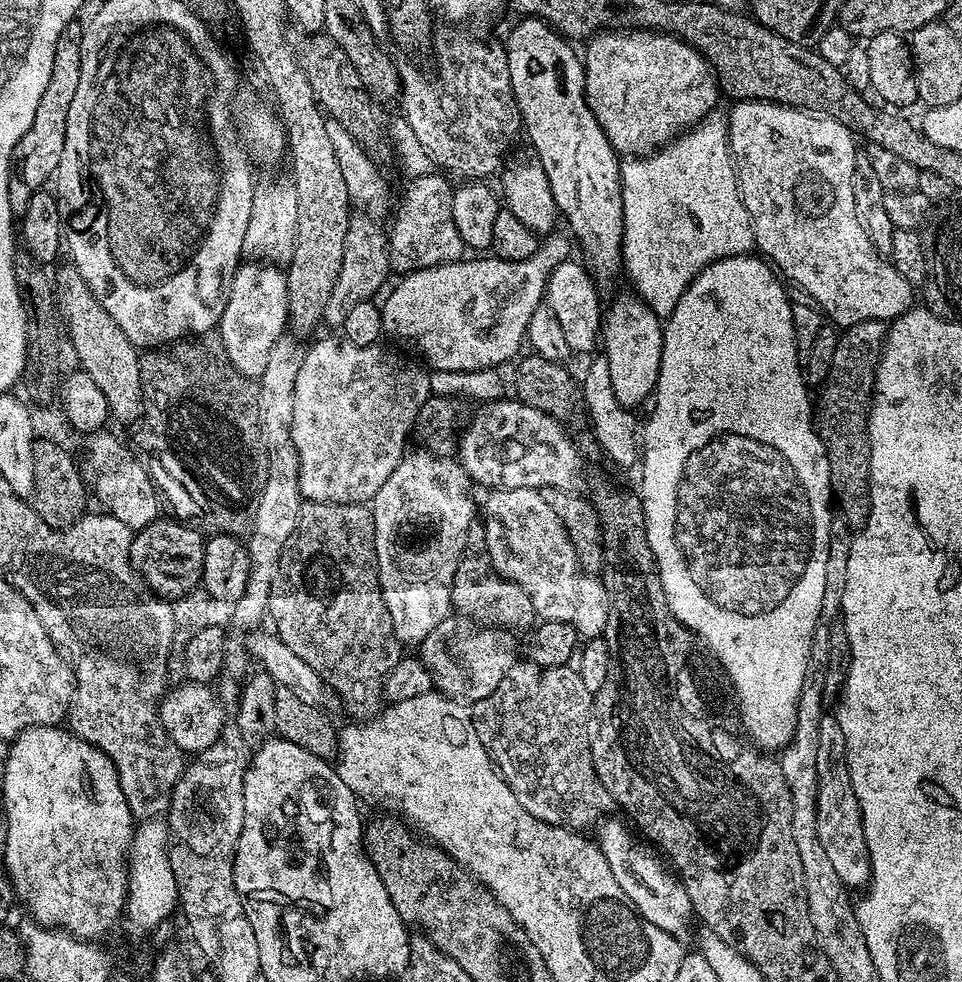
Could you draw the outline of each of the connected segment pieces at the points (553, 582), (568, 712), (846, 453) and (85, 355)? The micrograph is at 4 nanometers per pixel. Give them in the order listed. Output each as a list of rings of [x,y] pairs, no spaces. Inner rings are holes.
[[[497,488],[489,491],[484,500],[484,533],[488,557],[499,576],[512,580],[530,594],[530,602],[534,602],[534,610],[541,621],[553,620],[566,622],[574,626],[574,630],[584,638],[603,637],[608,621],[608,592],[600,576],[592,576],[580,569],[574,546],[562,526],[558,522],[558,514],[550,510],[546,498],[535,488]]]
[[[529,660],[517,662],[498,687],[471,707],[472,725],[504,780],[515,792],[522,808],[550,825],[583,831],[599,823],[614,806],[612,795],[593,764],[591,739],[594,693],[587,689],[579,671],[572,666],[542,668]]]
[[[861,320],[859,324],[849,324],[843,329],[836,341],[834,358],[828,364],[828,373],[824,383],[819,385],[820,397],[814,400],[814,423],[820,434],[820,440],[830,462],[830,486],[835,507],[840,511],[852,530],[866,527],[870,518],[870,446],[868,445],[868,413],[870,411],[870,393],[873,391],[874,366],[880,362],[880,353],[884,346],[886,324],[882,320]]]
[[[65,262],[54,272],[54,276],[58,281],[58,308],[66,325],[67,339],[68,336],[72,339],[72,348],[80,359],[79,367],[86,374],[90,374],[102,394],[106,394],[108,410],[113,421],[139,421],[144,398],[140,390],[140,352],[137,345],[132,344],[130,338],[126,338],[124,331],[114,322],[114,318],[110,318],[110,314],[102,310],[102,306],[94,298],[75,266]]]

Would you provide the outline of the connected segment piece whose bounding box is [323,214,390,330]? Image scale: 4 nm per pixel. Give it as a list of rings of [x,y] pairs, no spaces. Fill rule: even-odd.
[[[368,214],[353,215],[348,221],[344,249],[342,250],[342,270],[338,274],[338,282],[334,284],[334,294],[330,294],[330,302],[326,302],[323,323],[329,324],[336,330],[343,329],[346,314],[358,302],[366,302],[375,297],[375,292],[387,282],[390,277],[388,262],[388,237],[385,229],[375,224],[373,217]]]

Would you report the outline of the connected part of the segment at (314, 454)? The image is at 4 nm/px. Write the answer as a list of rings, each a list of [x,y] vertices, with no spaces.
[[[343,338],[320,340],[307,349],[293,386],[291,426],[298,456],[300,495],[305,501],[313,504],[368,502],[378,494],[382,482],[394,474],[406,455],[404,443],[408,435],[413,435],[418,410],[430,395],[429,373],[412,360],[396,352],[387,352],[384,346],[354,346],[354,342]]]

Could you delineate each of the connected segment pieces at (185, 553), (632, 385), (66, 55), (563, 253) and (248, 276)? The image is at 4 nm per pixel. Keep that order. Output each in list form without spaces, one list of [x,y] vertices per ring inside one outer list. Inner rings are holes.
[[[157,518],[150,526],[139,529],[132,537],[130,562],[132,571],[151,591],[161,598],[175,602],[192,591],[203,578],[205,537],[191,524],[179,519]]]
[[[639,295],[620,296],[612,305],[607,305],[602,316],[602,349],[603,355],[609,360],[611,385],[614,397],[624,408],[635,409],[635,404],[640,404],[644,399],[651,397],[656,391],[656,379],[660,373],[662,362],[662,342],[664,341],[664,330],[661,317],[657,316]]]
[[[79,19],[68,23],[58,34],[58,42],[54,42],[54,66],[50,66],[50,83],[38,101],[38,110],[34,110],[34,122],[30,122],[30,130],[22,134],[22,138],[12,151],[12,168],[8,171],[8,197],[13,217],[23,217],[26,206],[30,206],[30,198],[45,187],[44,184],[55,177],[58,166],[62,162],[62,146],[66,146],[66,118],[70,110],[70,102],[74,102],[74,94],[78,91],[78,82],[82,78],[82,38],[85,25]]]
[[[549,234],[541,239],[538,250],[526,262],[461,258],[451,264],[409,272],[401,279],[404,281],[382,300],[384,331],[389,337],[392,335],[394,339],[401,340],[406,347],[413,348],[417,352],[415,355],[436,372],[495,369],[500,366],[496,364],[506,363],[519,350],[520,343],[525,343],[531,315],[545,299],[548,276],[558,265],[573,259],[573,256],[574,244],[564,244],[564,234]]]
[[[244,262],[236,269],[232,289],[218,331],[230,362],[243,374],[259,378],[266,370],[270,350],[285,335],[288,323],[288,282],[279,267],[267,262]]]

